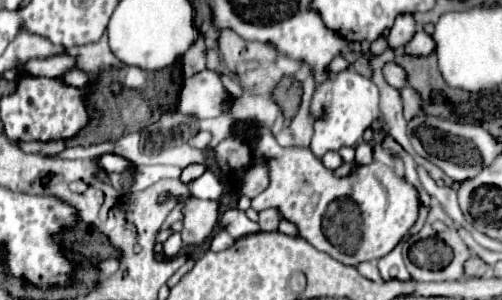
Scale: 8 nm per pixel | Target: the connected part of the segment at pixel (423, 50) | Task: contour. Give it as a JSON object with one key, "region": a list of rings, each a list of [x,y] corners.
{"region":[[[418,30],[412,36],[412,40],[402,48],[402,52],[410,56],[428,56],[432,50],[434,50],[434,40],[424,30]]]}

